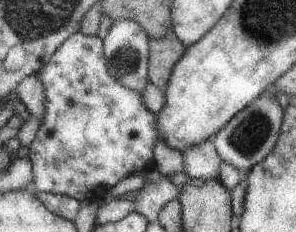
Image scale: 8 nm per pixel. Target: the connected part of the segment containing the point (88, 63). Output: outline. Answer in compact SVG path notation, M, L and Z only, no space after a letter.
M79 32L68 36L48 61L36 72L44 88L44 117L28 144L31 184L35 191L65 195L75 200L95 200L95 188L106 190L121 178L135 172L148 171L152 150L157 142L156 114L143 105L139 91L123 86L108 73L103 56L102 40Z

